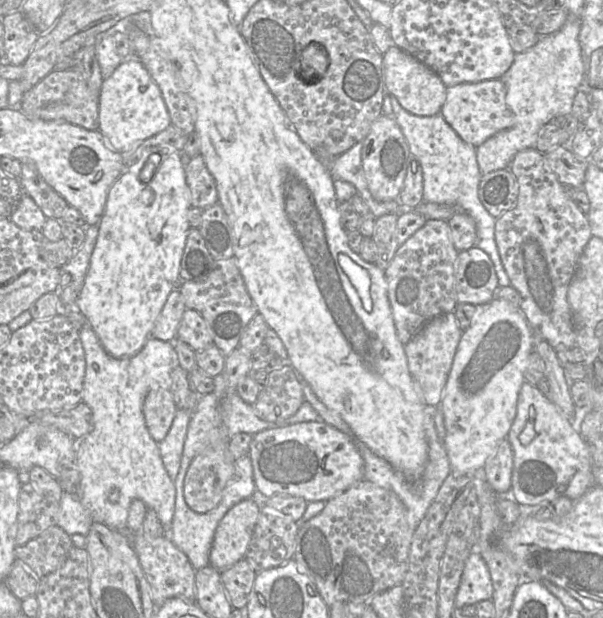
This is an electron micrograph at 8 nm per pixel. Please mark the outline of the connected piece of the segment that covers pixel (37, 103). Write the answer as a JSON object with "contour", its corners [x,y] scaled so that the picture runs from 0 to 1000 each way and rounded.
{"contour":[[[133,99],[109,113],[86,113],[48,147],[36,154],[32,176],[36,184],[53,193],[108,194],[146,210],[164,207],[163,159],[138,125]]]}

